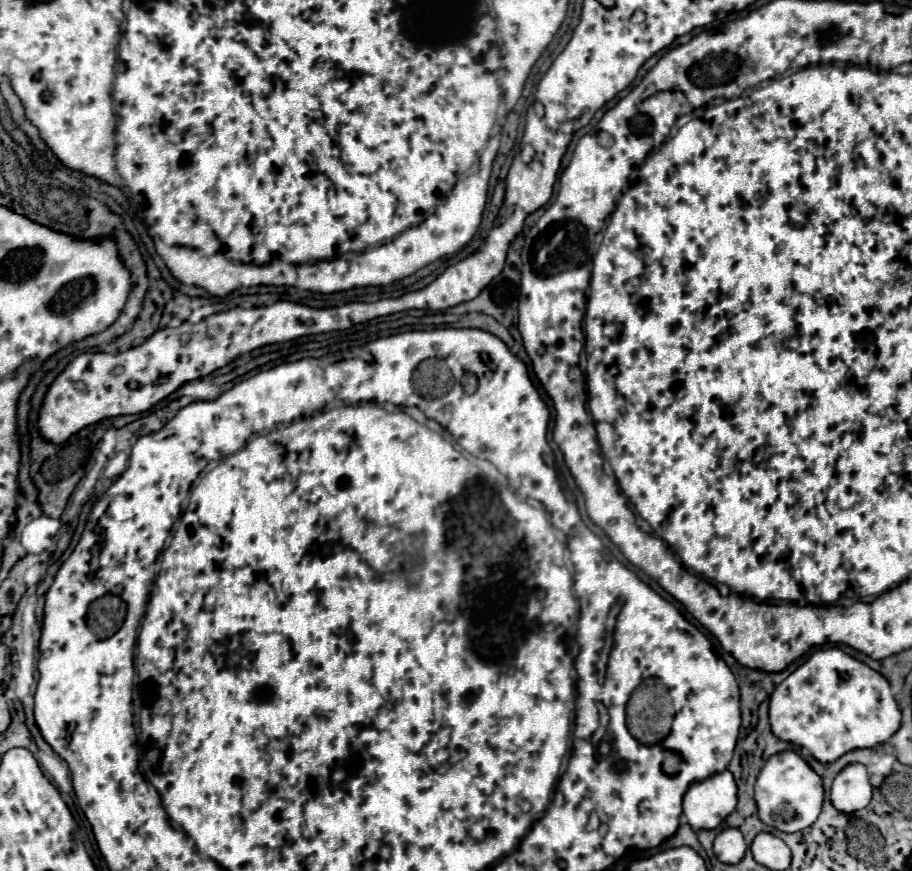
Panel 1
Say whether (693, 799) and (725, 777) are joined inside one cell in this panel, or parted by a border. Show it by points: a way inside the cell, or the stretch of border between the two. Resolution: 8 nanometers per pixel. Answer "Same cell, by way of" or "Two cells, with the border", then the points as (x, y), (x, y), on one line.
Same cell, by way of (716, 797)

